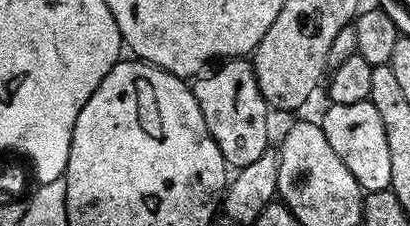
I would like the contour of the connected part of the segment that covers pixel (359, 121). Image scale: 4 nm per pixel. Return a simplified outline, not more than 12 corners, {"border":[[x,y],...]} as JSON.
{"border":[[370,100],[330,104],[324,137],[363,193],[392,182],[388,134]]}

